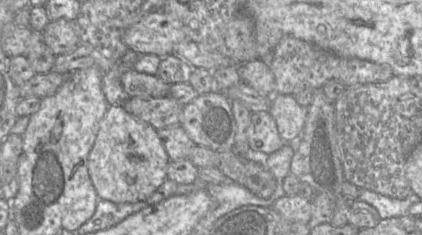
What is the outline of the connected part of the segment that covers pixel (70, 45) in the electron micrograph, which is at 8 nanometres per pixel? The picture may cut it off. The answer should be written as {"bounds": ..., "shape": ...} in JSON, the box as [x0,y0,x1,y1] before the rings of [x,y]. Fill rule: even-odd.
{"bounds":[41,18,81,56],"shape":[[[65,18],[49,21],[41,32],[41,39],[55,56],[70,53],[81,43],[76,21]]]}

